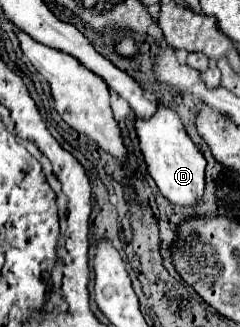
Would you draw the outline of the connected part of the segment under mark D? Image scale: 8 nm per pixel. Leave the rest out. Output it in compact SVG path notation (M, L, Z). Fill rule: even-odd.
M159 107L151 119L147 121L137 119L137 135L139 135L139 149L147 163L147 171L157 183L163 197L173 205L193 209L205 193L207 161L199 151L199 147L191 141L187 131L183 129L177 113L167 107Z

